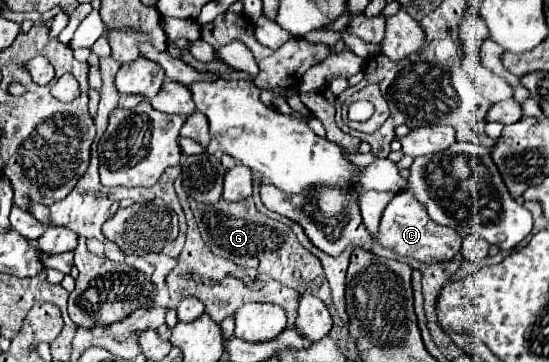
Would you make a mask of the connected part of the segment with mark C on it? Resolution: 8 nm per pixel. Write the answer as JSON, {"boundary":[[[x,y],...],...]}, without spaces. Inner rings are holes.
{"boundary":[[[409,191],[397,193],[391,199],[391,203],[385,207],[385,213],[383,213],[381,225],[379,225],[379,233],[377,233],[375,239],[383,247],[395,251],[397,255],[415,259],[419,263],[451,261],[461,249],[459,233],[451,227],[441,227],[441,225],[433,223],[429,219],[427,211],[421,207],[421,203],[417,203],[417,199],[413,199],[413,195],[409,195]]]}

